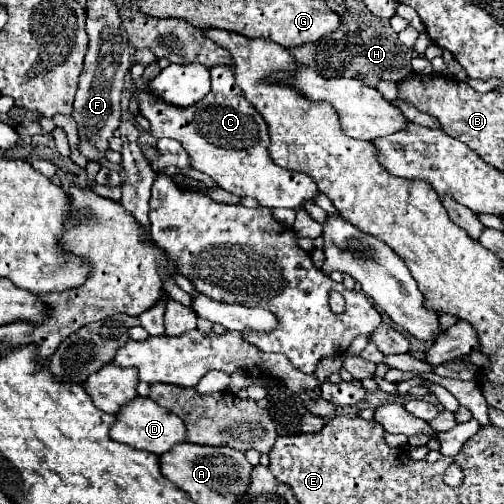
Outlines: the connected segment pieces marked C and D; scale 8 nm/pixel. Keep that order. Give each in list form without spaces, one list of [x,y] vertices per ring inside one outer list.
[[[213,66],[211,92],[197,104],[179,108],[161,102],[149,86],[149,80],[137,78],[129,82],[131,98],[139,104],[139,114],[149,120],[149,134],[153,138],[173,138],[189,154],[191,168],[211,176],[223,190],[239,196],[251,196],[267,208],[303,208],[305,200],[313,200],[319,192],[309,176],[289,172],[273,164],[267,154],[269,134],[261,114],[249,104],[235,84],[231,66]]]
[[[137,396],[127,406],[121,406],[121,410],[117,412],[115,418],[117,420],[109,430],[109,438],[115,442],[129,444],[137,450],[149,450],[149,452],[161,456],[161,454],[169,452],[175,444],[185,440],[185,424],[181,422],[181,418],[177,418],[169,410],[157,406],[151,398],[145,398],[145,396]]]

